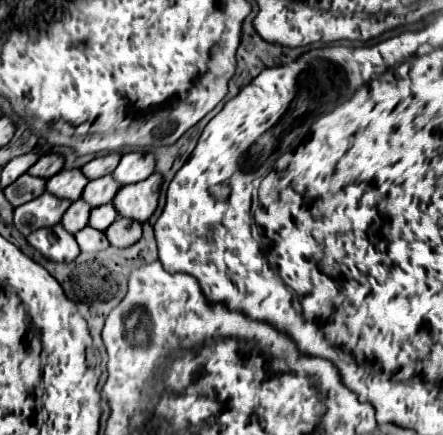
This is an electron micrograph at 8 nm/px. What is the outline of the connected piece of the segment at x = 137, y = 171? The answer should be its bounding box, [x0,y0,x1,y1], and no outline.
[114,152,154,186]

